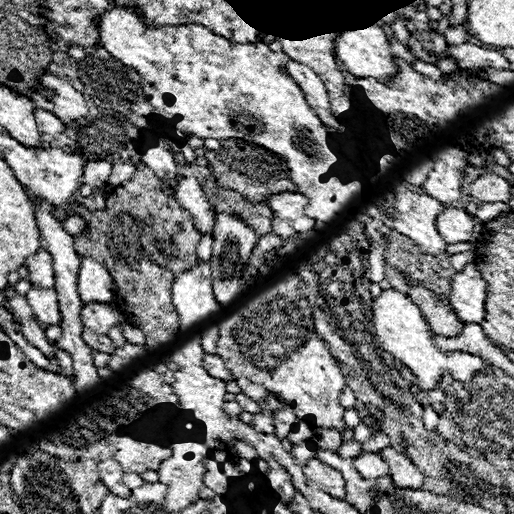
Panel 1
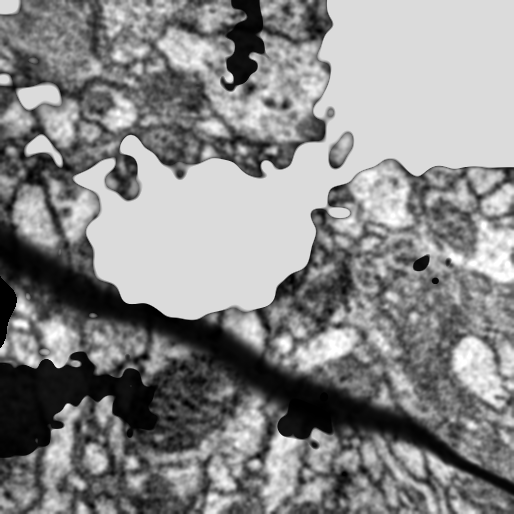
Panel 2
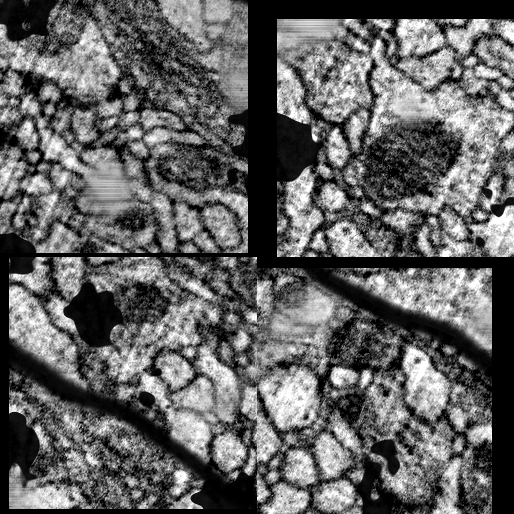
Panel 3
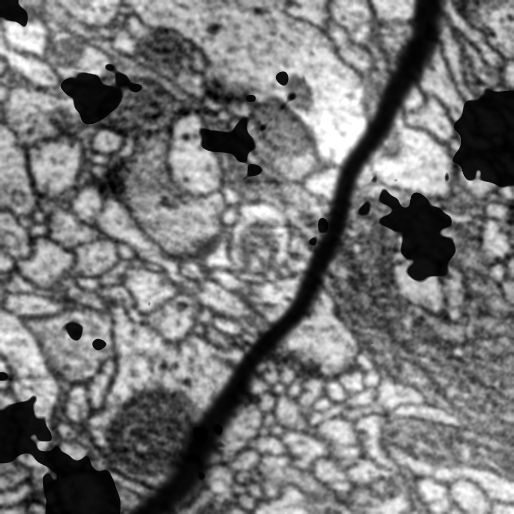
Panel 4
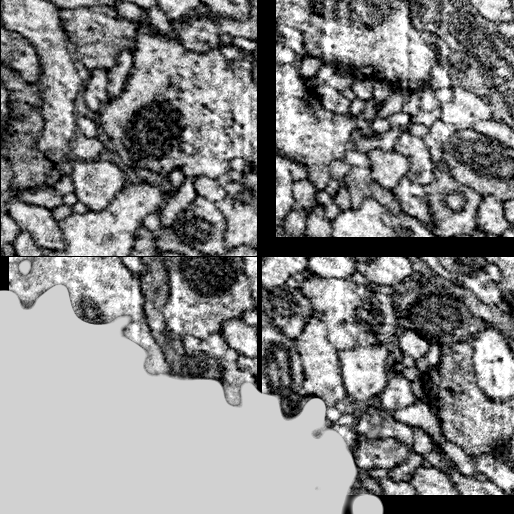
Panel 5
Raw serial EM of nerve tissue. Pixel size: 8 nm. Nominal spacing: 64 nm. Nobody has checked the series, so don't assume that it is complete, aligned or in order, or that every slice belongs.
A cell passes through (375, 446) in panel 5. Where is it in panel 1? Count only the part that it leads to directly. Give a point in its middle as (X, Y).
(98, 318)

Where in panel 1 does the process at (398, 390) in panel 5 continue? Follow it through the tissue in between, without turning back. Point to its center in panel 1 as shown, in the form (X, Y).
(94, 282)

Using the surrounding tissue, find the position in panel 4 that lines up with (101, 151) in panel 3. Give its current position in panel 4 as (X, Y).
(340, 421)

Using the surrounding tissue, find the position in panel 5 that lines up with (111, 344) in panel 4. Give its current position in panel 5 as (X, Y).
(132, 41)

